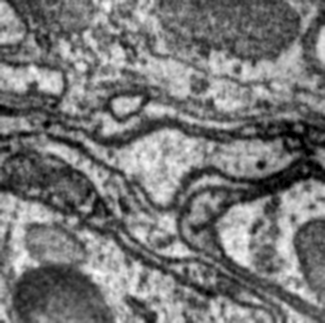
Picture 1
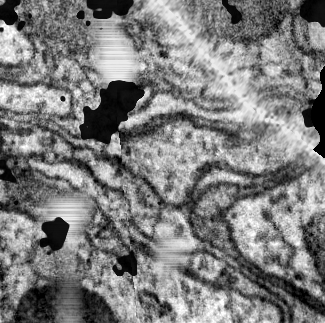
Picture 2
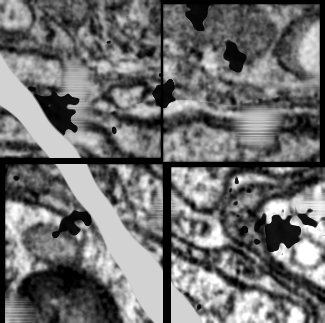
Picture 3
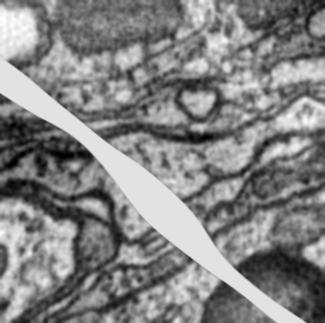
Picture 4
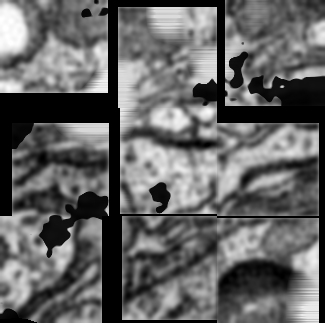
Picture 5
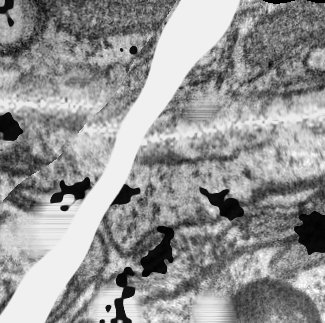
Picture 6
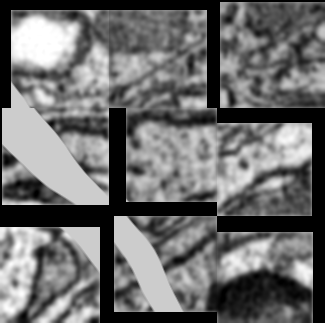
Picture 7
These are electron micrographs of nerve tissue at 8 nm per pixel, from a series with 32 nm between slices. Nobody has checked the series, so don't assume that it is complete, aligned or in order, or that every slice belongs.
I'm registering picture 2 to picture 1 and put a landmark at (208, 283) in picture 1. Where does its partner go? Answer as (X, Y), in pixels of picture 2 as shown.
(215, 275)

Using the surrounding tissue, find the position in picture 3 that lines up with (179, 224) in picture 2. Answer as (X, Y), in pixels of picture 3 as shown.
(206, 222)

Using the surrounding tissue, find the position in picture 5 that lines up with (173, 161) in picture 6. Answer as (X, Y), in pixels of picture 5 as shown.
(197, 146)

